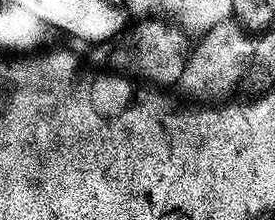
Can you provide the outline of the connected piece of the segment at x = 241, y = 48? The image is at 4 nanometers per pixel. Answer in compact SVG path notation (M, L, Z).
M234 18L213 26L213 30L202 33L194 41L191 56L185 62L185 74L181 74L178 87L183 88L185 95L195 99L192 101L203 106L226 101L230 97L227 95L239 83L244 83L253 62L254 46L252 33L246 32Z

